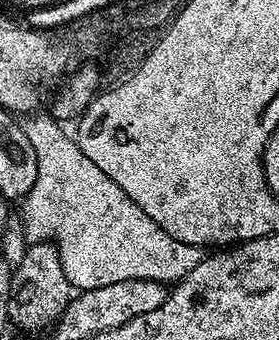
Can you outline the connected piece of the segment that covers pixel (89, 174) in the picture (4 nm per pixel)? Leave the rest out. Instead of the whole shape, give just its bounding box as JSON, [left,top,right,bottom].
[22,113,205,291]

